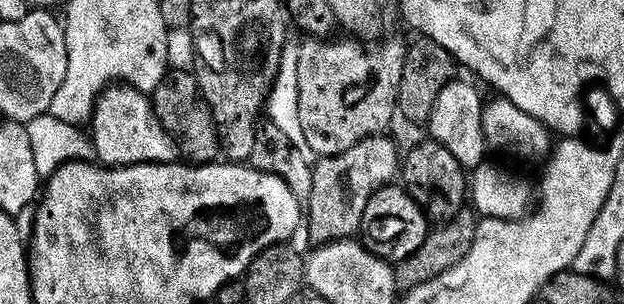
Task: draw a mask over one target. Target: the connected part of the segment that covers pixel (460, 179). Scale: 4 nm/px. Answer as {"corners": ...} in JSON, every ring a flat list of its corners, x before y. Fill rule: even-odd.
{"corners":[[426,140,419,142,411,151,406,151,401,162,401,179,409,196,423,209,423,214,428,223,438,224,453,220,453,216,465,209,469,198,469,178,463,166,450,154,440,142]]}

